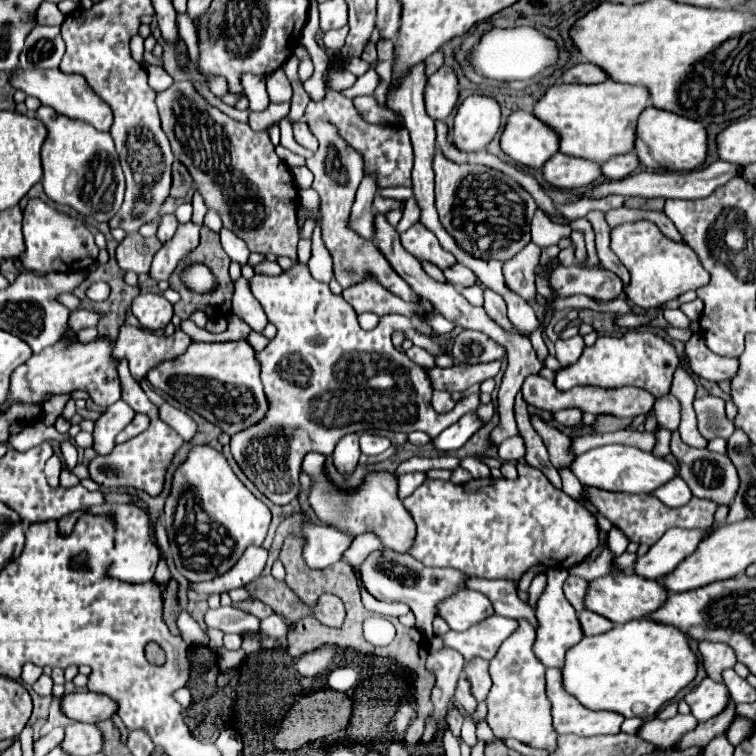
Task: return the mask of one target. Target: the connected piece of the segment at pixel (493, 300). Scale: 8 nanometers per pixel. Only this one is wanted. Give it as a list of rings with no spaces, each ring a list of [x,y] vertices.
[[[478,282],[478,286],[484,290],[484,308],[488,312],[490,318],[494,318],[494,322],[498,322],[502,328],[508,328],[508,332],[514,332],[514,328],[510,328],[510,320],[506,316],[506,302],[500,294],[492,292],[490,288],[482,286],[482,282]]]

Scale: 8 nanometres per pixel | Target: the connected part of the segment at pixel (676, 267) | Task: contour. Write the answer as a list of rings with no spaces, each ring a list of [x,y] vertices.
[[[636,220],[620,224],[610,232],[610,250],[624,260],[624,266],[630,272],[630,290],[632,302],[644,310],[660,308],[664,302],[688,292],[710,280],[710,274],[702,268],[694,250],[686,244],[668,240],[654,222]]]

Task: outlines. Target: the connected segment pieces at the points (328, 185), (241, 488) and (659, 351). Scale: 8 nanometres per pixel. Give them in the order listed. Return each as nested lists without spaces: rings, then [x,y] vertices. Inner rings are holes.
[[[314,120],[308,122],[310,132],[318,138],[318,150],[312,158],[306,160],[308,170],[314,174],[312,188],[320,196],[320,216],[322,216],[322,238],[326,248],[330,250],[334,258],[334,278],[342,288],[350,288],[354,284],[360,284],[362,280],[374,278],[378,284],[382,284],[388,292],[400,296],[406,302],[418,302],[420,296],[412,292],[412,288],[390,268],[388,260],[382,256],[378,246],[372,240],[362,238],[350,228],[350,210],[354,204],[354,196],[358,190],[358,184],[364,174],[364,160],[358,150],[354,150],[336,130],[336,126],[328,120]]]
[[[194,446],[186,462],[176,470],[172,480],[172,492],[164,508],[164,526],[170,538],[170,552],[176,564],[176,570],[190,582],[214,580],[216,576],[226,574],[244,554],[248,546],[262,546],[272,514],[264,502],[260,502],[234,474],[222,452],[210,446]]]
[[[630,330],[622,338],[600,336],[592,348],[584,348],[580,360],[572,366],[558,370],[555,386],[559,390],[570,390],[574,386],[596,386],[600,388],[620,388],[638,386],[646,388],[652,396],[660,398],[670,392],[672,374],[680,364],[680,356],[674,346],[652,332]]]

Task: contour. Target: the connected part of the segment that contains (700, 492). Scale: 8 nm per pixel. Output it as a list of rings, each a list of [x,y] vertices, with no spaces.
[[[672,432],[672,442],[670,442],[672,454],[676,456],[678,464],[680,464],[680,478],[690,486],[692,494],[698,498],[710,498],[710,500],[718,500],[718,504],[730,504],[738,492],[740,486],[740,478],[738,478],[738,470],[732,464],[732,460],[726,454],[718,454],[712,452],[708,448],[692,448],[688,444],[682,442],[678,432]]]

